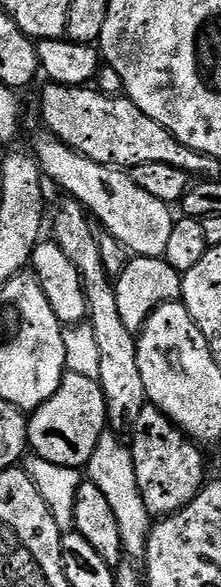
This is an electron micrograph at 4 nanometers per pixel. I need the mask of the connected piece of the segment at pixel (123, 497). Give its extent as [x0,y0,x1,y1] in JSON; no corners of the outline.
[85,432,153,560]

